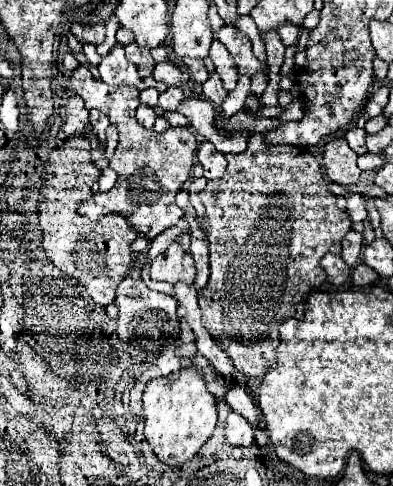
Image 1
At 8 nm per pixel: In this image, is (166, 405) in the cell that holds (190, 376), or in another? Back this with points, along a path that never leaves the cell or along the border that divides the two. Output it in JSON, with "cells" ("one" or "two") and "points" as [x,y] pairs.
{"cells":"one","points":[[170,394],[165,403]]}

